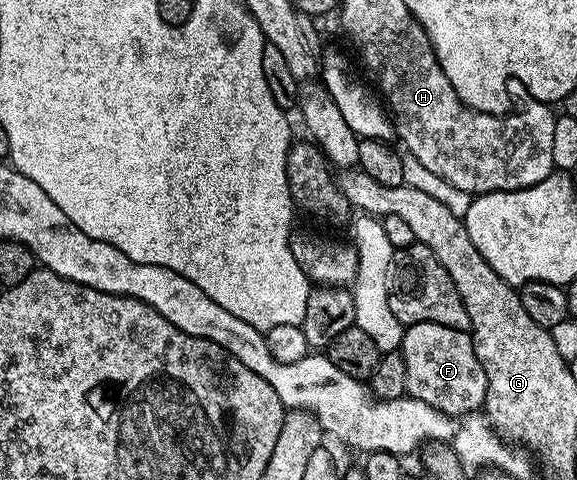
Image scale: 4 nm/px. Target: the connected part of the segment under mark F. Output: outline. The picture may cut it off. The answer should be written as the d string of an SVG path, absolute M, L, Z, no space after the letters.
M415 323L404 326L400 350L403 363L407 363L406 394L416 401L443 411L448 417L463 418L468 413L478 412L484 406L487 395L487 375L475 355L472 336L464 329L443 327L443 323Z

